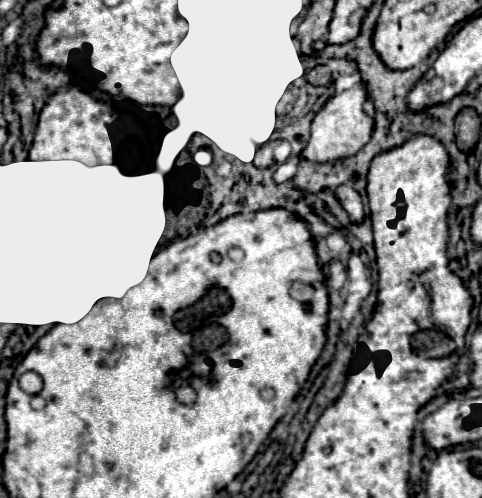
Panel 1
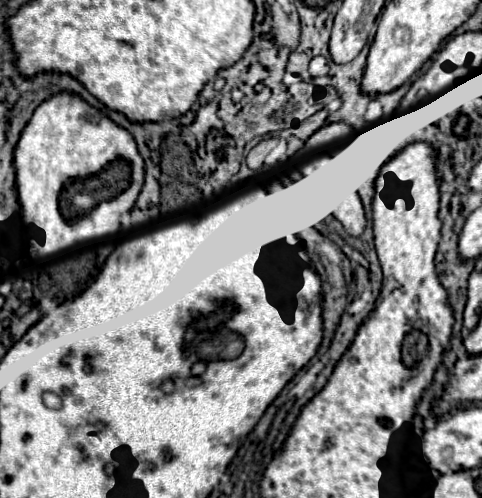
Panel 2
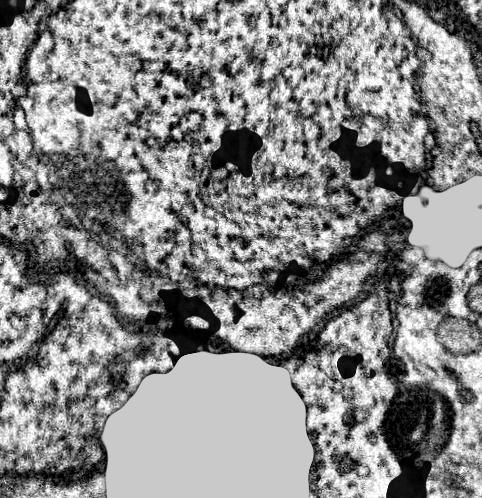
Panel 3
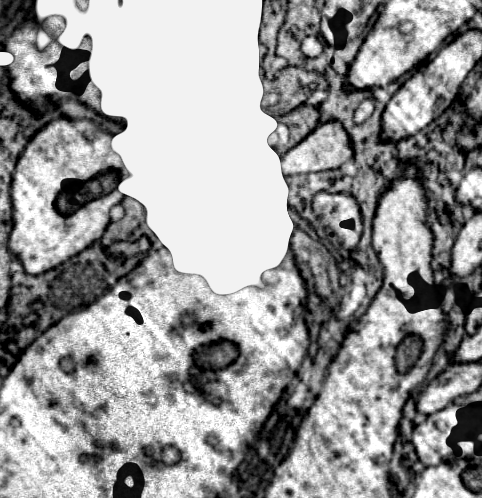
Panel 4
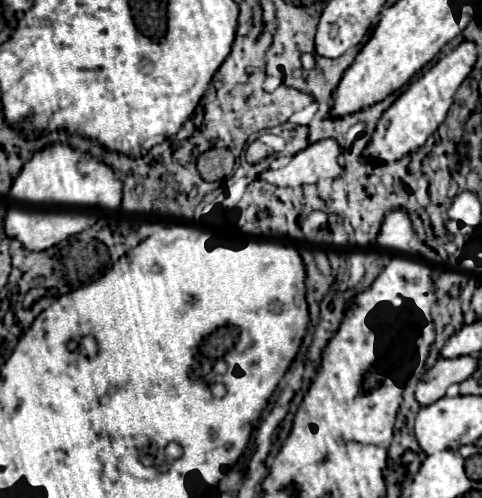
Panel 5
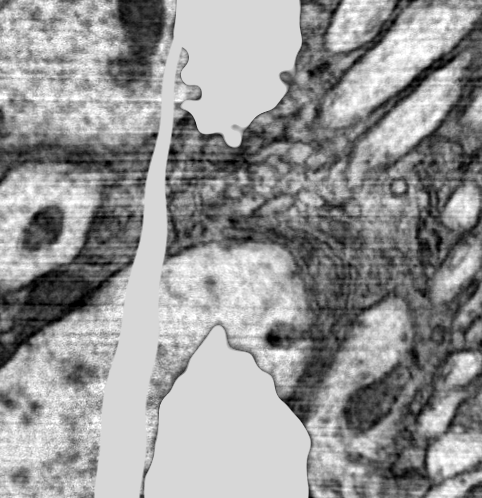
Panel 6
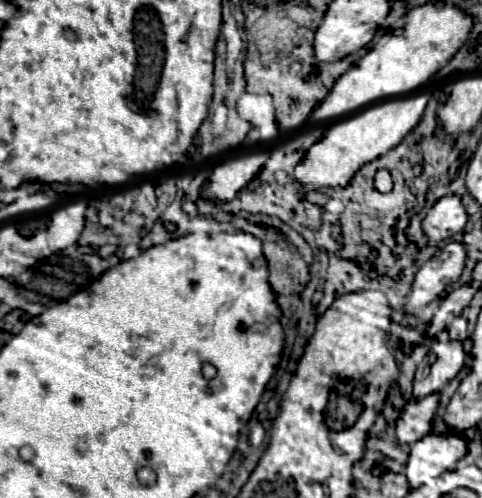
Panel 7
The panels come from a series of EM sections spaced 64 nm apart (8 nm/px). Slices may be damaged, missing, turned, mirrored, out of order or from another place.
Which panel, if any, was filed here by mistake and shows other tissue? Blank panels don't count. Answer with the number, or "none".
3

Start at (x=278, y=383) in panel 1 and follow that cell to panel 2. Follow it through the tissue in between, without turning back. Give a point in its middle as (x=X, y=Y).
(x=170, y=456)

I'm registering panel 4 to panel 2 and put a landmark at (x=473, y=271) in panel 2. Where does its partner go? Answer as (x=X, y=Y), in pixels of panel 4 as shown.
(x=476, y=276)

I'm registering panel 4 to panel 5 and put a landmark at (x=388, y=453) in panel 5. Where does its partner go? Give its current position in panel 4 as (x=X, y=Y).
(x=385, y=467)

